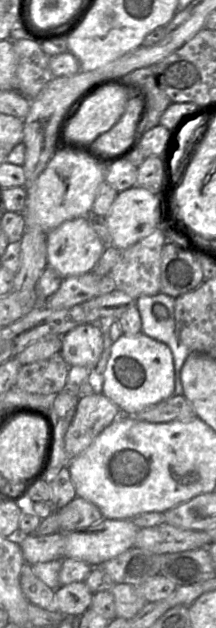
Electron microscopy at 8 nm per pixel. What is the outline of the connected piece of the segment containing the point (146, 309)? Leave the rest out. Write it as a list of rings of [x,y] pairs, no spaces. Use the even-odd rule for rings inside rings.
[[[159,292],[152,296],[136,299],[140,313],[142,333],[166,344],[173,355],[176,395],[184,395],[181,382],[181,369],[190,350],[180,341],[175,322],[175,298]]]

